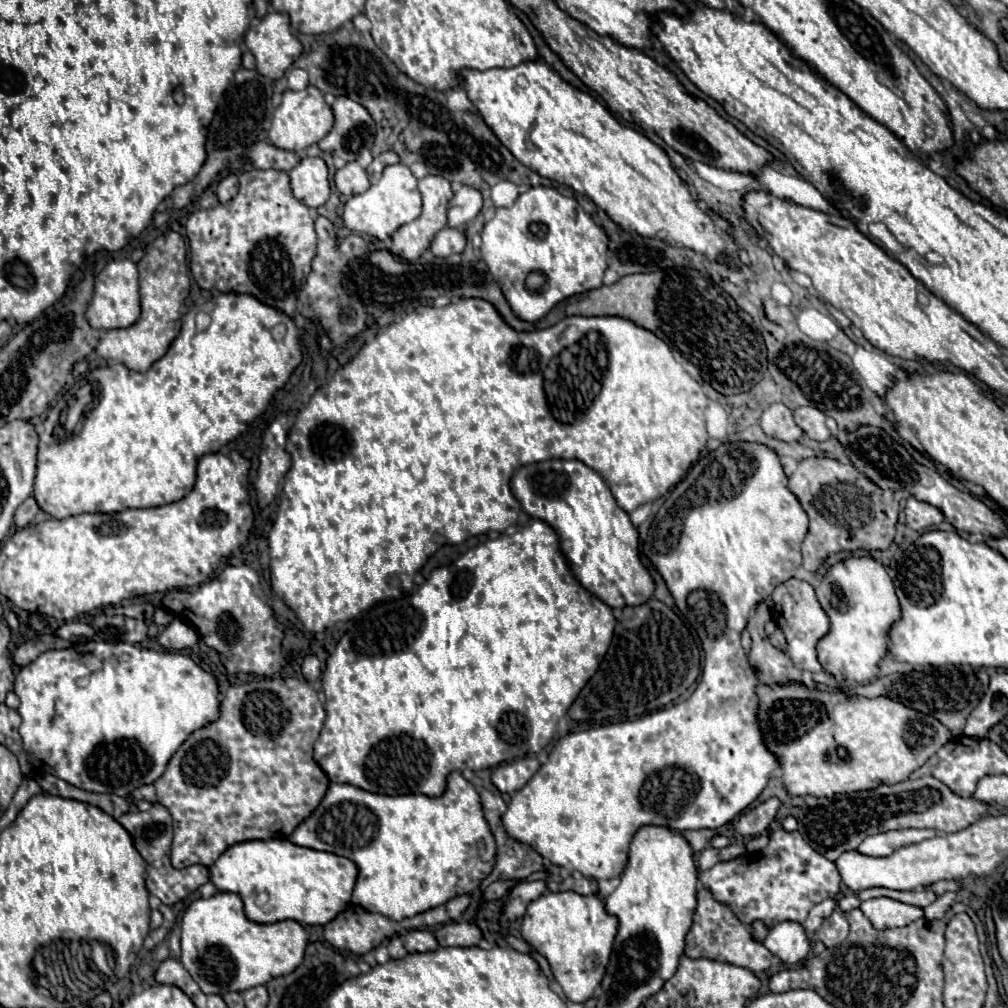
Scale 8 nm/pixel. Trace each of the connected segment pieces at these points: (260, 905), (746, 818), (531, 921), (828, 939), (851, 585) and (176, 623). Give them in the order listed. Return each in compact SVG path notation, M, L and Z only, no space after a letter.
M247 840L233 844L209 866L209 880L221 892L235 892L245 904L245 916L257 924L297 920L327 924L351 900L357 866L343 856L295 846L289 840Z
M769 798L767 802L743 812L737 822L733 824L735 832L739 832L741 836L749 838L749 836L757 836L761 834L763 830L767 830L769 822L775 818L775 812L779 810L781 802L777 798Z
M547 892L527 906L527 912L525 912L523 924L521 924L521 936L541 956L547 958L547 962L551 966L551 972L553 972L553 978L563 988L565 996L571 1002L585 1002L593 996L595 988L601 984L601 978L603 978L607 962L609 962L611 946L613 946L613 940L615 940L615 934L617 934L617 924L619 924L619 920L615 916L607 914L603 902L593 894L591 896L581 896L577 892L555 892L555 894Z
M835 910L827 920L823 920L819 932L817 932L817 938L827 946L827 948L833 948L833 946L839 946L849 934L849 924L843 916L841 910Z
M847 556L829 566L821 576L815 594L831 622L829 632L817 642L821 666L837 680L843 676L855 682L869 682L877 676L877 662L889 650L887 632L901 616L899 600L887 568L871 556Z
M179 618L171 620L171 624L159 636L159 644L167 650L185 650L185 648L191 648L197 640L199 640L199 634L195 632L195 628Z

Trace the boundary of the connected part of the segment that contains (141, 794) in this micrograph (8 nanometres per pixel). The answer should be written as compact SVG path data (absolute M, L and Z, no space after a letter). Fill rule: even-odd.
M139 786L139 788L135 788L133 792L131 792L131 796L133 798L137 798L137 800L149 800L149 802L157 802L157 798L155 798L155 788L153 786Z

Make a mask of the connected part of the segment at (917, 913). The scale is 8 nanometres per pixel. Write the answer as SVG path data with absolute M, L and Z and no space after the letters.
M871 898L861 904L863 914L875 928L899 928L915 922L923 916L923 910L911 904L903 904L893 898Z

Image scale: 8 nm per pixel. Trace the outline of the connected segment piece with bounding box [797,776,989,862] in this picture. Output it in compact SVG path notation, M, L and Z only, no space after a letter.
M921 776L917 780L905 780L901 784L893 786L877 786L873 790L865 792L853 792L847 796L835 796L833 800L829 798L817 798L813 806L803 808L797 814L799 820L799 832L801 836L825 858L835 862L843 852L847 850L857 850L857 846L871 834L887 832L887 830L901 830L901 828L933 828L937 832L959 832L967 828L969 824L977 822L981 814L987 812L987 804L975 800L975 798L959 798L955 796L941 780L933 776Z

